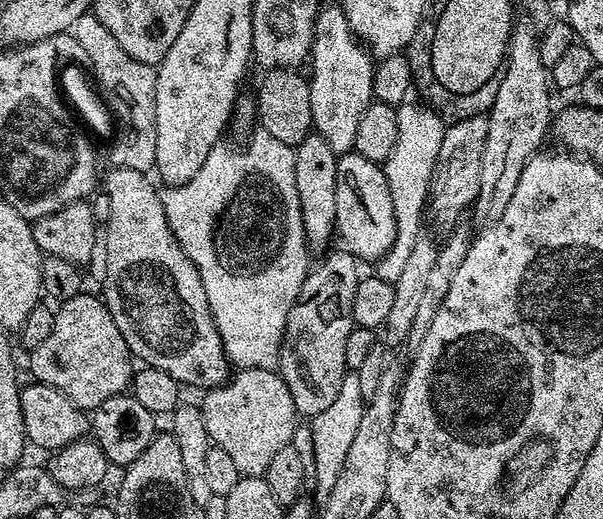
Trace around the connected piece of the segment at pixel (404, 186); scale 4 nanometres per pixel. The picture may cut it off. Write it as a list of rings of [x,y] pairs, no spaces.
[[[404,103],[398,106],[397,147],[393,147],[393,155],[389,155],[385,163],[389,191],[393,195],[397,235],[393,247],[377,262],[377,275],[392,283],[401,275],[413,243],[417,243],[421,236],[422,229],[419,228],[423,225],[423,217],[425,221],[427,198],[431,192],[431,176],[437,163],[437,151],[441,151],[441,139],[445,128],[445,121],[442,121],[433,110],[426,109],[423,105],[411,104]]]

